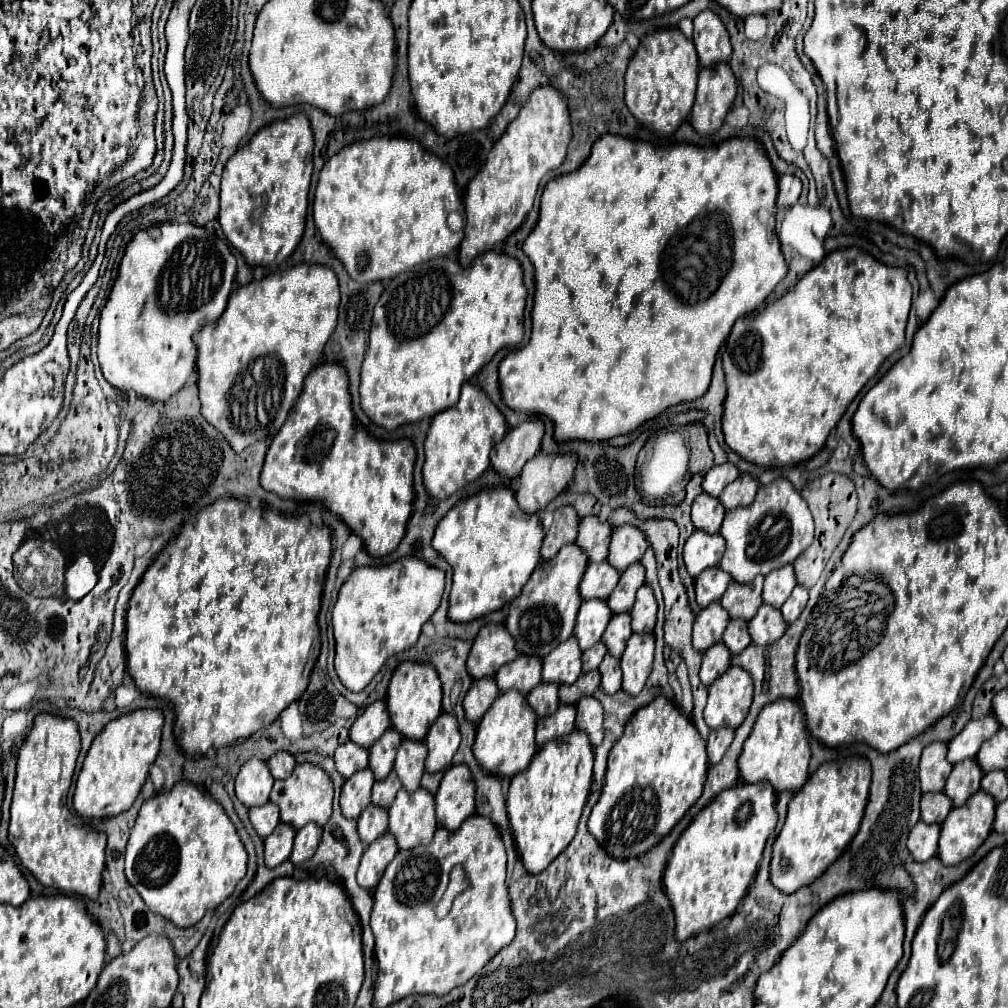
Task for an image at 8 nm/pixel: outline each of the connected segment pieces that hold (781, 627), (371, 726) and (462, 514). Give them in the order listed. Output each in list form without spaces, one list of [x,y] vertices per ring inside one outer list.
[[[763,604],[755,618],[749,622],[751,642],[759,646],[767,646],[777,642],[785,634],[787,624],[781,618],[781,612],[769,604]]]
[[[373,702],[353,722],[353,726],[349,728],[349,738],[351,738],[351,742],[355,742],[355,744],[359,744],[363,748],[371,748],[373,742],[387,728],[391,728],[391,720],[389,720],[385,702]]]
[[[509,488],[481,490],[457,502],[437,524],[433,548],[453,568],[453,588],[449,594],[449,620],[471,622],[495,612],[517,598],[539,564],[543,528],[537,514],[523,514]]]

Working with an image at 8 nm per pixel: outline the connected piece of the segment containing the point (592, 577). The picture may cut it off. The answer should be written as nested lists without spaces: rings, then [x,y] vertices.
[[[607,560],[599,564],[589,564],[579,584],[579,594],[583,600],[591,600],[591,598],[607,600],[607,596],[613,592],[617,582],[619,582],[619,572]]]

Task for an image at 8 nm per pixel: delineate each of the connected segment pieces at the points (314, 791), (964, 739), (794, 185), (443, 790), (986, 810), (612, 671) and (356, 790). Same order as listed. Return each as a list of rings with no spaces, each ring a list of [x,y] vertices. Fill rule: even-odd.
[[[297,764],[293,774],[281,782],[277,782],[277,788],[271,790],[271,802],[275,802],[281,810],[281,822],[293,826],[295,830],[303,828],[309,822],[315,822],[317,826],[325,826],[331,818],[331,804],[333,804],[333,782],[327,776],[325,770],[311,764]]]
[[[993,714],[981,718],[981,720],[971,720],[951,742],[949,742],[949,752],[947,760],[951,764],[957,764],[967,758],[975,758],[977,750],[985,740],[989,740],[995,732],[999,730],[999,722],[995,720]]]
[[[791,174],[779,176],[779,196],[777,196],[777,208],[793,206],[799,200],[801,194],[801,180]]]
[[[463,764],[451,766],[435,794],[437,822],[447,830],[457,830],[475,812],[475,782]]]
[[[975,792],[963,806],[953,808],[951,814],[945,818],[941,824],[941,838],[939,838],[939,860],[945,866],[957,866],[959,862],[967,860],[969,856],[975,854],[975,850],[985,842],[993,828],[993,818],[995,818],[995,800],[987,792]]]
[[[607,654],[603,658],[603,662],[599,664],[599,672],[601,672],[601,688],[605,694],[615,694],[621,688],[621,666],[619,660],[613,658],[611,654]]]
[[[369,768],[355,772],[349,780],[345,780],[341,790],[341,810],[347,820],[357,820],[359,814],[371,804],[371,786],[373,774]]]

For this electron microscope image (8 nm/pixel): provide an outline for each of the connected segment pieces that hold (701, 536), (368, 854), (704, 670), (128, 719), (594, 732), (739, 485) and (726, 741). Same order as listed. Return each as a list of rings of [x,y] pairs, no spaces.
[[[695,530],[683,548],[683,560],[687,572],[695,578],[703,570],[717,566],[719,558],[723,556],[725,542],[721,534],[707,534],[703,530]]]
[[[385,832],[381,838],[377,838],[373,844],[367,846],[367,850],[363,854],[363,862],[357,870],[359,886],[373,890],[379,884],[379,878],[383,876],[387,862],[391,862],[391,858],[395,858],[395,854],[399,852],[399,848],[393,840],[395,838],[391,838],[391,834]]]
[[[723,642],[711,646],[707,652],[703,652],[703,664],[699,670],[699,678],[705,686],[709,686],[713,680],[717,680],[719,676],[725,674],[725,670],[729,668],[729,660],[731,660],[731,652],[727,650],[727,646],[723,646]]]
[[[135,710],[111,720],[103,732],[93,740],[83,768],[77,778],[73,808],[83,818],[107,818],[117,816],[131,808],[143,782],[147,780],[149,768],[159,754],[163,728],[161,710]]]
[[[587,696],[587,698],[581,698],[575,708],[577,708],[575,728],[585,732],[593,746],[599,746],[603,742],[603,734],[605,734],[603,706],[593,696]]]
[[[739,474],[739,478],[723,490],[719,500],[727,512],[739,506],[749,506],[757,494],[757,488],[759,482],[751,474]]]
[[[723,726],[723,728],[715,728],[711,730],[709,738],[707,738],[707,754],[709,754],[709,762],[711,764],[717,764],[723,754],[727,752],[727,748],[731,746],[733,742],[733,730]]]

